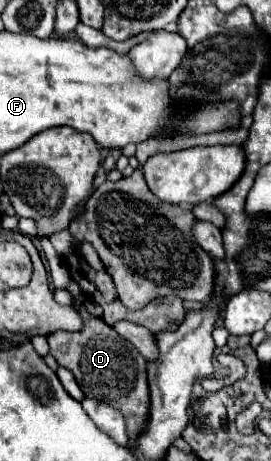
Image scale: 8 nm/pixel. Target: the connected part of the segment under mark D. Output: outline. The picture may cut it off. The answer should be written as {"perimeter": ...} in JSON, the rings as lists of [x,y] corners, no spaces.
{"perimeter":[[[84,307],[80,309],[84,319],[84,329],[78,333],[58,331],[48,335],[50,355],[58,361],[58,365],[70,369],[84,391],[86,397],[98,399],[122,411],[130,437],[138,437],[144,431],[150,413],[150,389],[146,379],[146,359],[134,349],[134,345],[122,339],[110,325],[106,325],[100,317],[90,315]]]}

